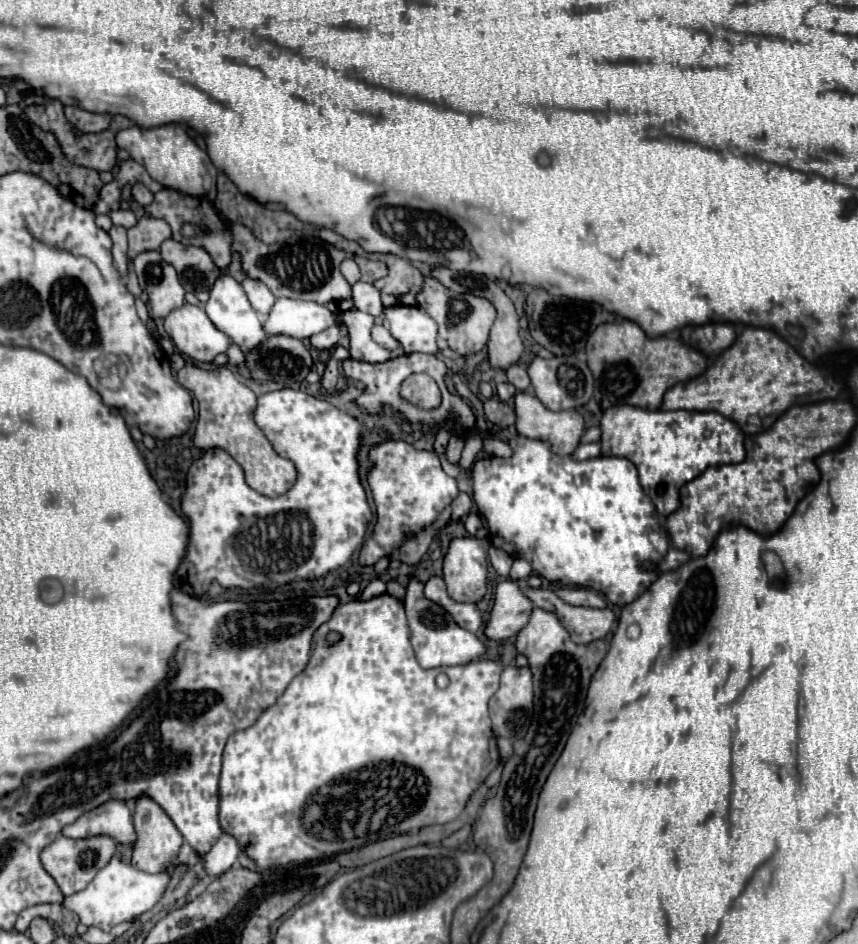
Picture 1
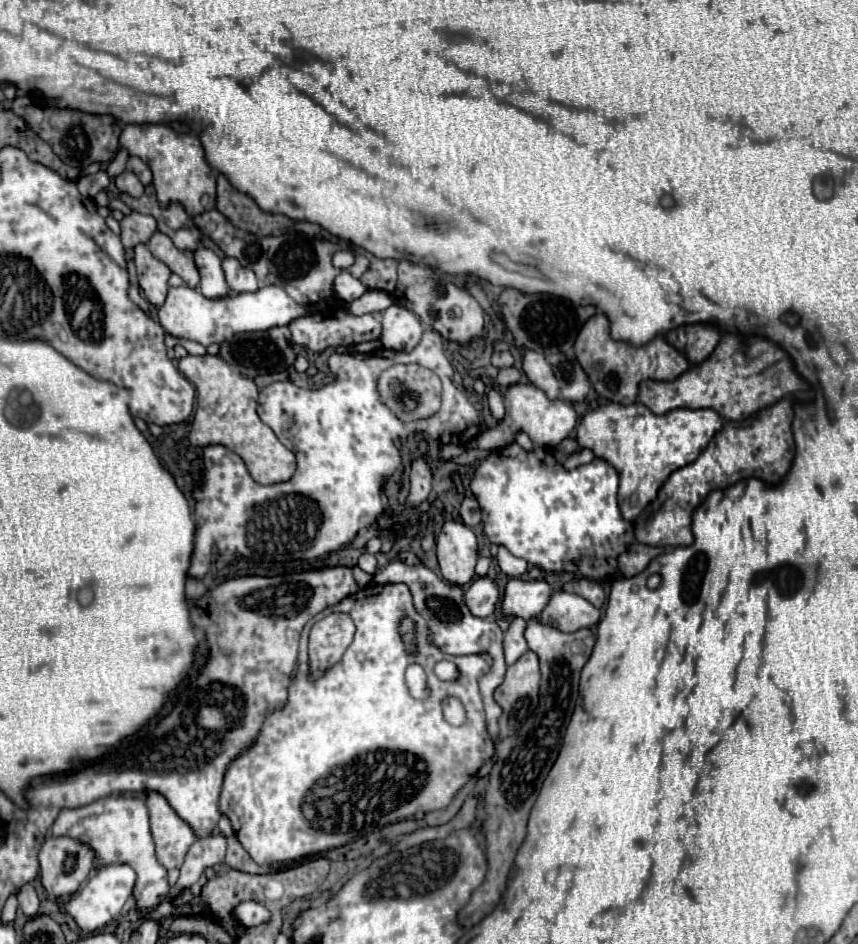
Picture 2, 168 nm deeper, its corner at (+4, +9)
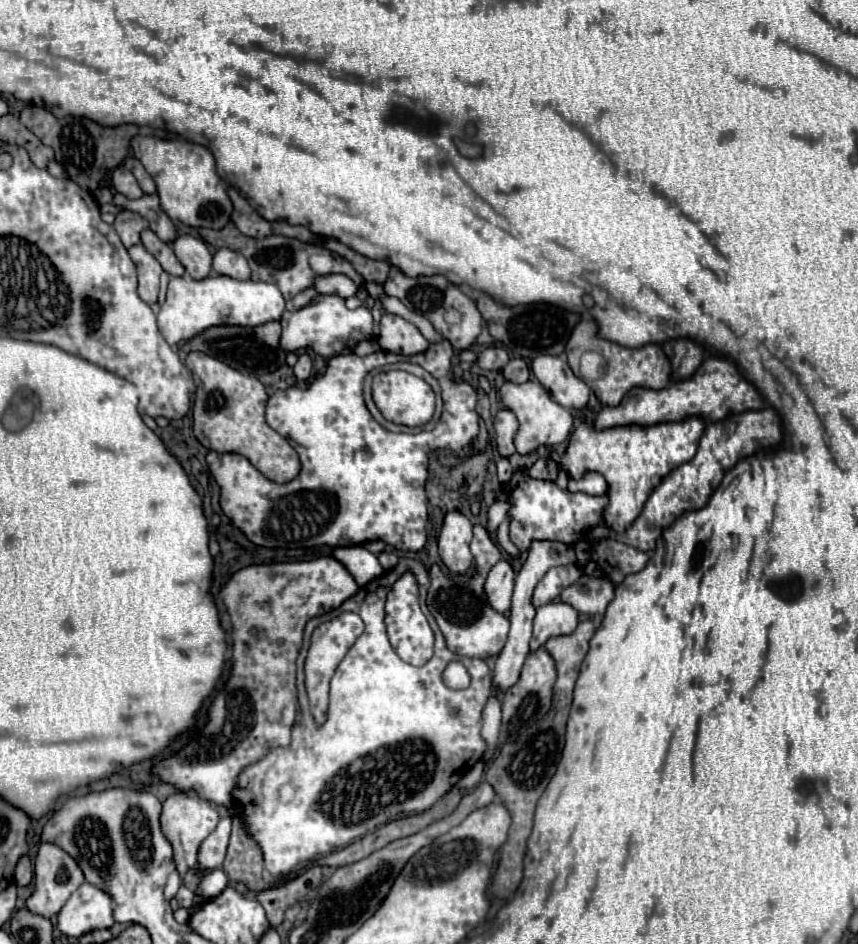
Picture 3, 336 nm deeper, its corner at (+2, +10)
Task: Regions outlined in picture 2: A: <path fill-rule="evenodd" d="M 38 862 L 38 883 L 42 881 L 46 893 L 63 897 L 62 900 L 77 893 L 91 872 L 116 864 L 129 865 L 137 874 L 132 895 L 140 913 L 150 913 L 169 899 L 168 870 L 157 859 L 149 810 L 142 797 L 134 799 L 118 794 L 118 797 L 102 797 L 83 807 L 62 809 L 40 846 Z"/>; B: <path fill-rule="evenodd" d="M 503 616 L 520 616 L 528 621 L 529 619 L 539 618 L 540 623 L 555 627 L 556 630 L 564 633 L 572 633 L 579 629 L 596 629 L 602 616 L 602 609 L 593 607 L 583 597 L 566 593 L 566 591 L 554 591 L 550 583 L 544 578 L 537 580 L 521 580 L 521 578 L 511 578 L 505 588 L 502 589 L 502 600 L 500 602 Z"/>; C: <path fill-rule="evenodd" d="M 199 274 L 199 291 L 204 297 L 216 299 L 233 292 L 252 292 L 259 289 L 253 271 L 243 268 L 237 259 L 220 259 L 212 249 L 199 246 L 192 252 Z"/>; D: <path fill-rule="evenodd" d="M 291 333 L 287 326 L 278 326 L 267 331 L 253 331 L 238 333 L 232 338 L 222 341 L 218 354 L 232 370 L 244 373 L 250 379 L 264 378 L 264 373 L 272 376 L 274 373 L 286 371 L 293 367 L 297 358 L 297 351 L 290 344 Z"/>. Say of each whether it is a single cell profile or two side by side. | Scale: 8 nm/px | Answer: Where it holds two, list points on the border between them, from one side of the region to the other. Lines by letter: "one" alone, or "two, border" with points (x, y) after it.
A: two, border (49, 835), (68, 836), (81, 842), (92, 852), (92, 862), (96, 868)
B: two, border (555, 591), (538, 615), (539, 617)
C: two, border (221, 259), (220, 265), (223, 270), (224, 281), (232, 292)
D: one

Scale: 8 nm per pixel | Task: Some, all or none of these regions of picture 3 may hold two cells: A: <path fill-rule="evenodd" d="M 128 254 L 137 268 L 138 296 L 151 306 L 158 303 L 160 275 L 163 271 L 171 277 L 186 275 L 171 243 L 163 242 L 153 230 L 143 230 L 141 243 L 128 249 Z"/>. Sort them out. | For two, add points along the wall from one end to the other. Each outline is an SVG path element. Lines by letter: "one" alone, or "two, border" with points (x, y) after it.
A: two, border (141, 242), (143, 247), (159, 263), (163, 270)

